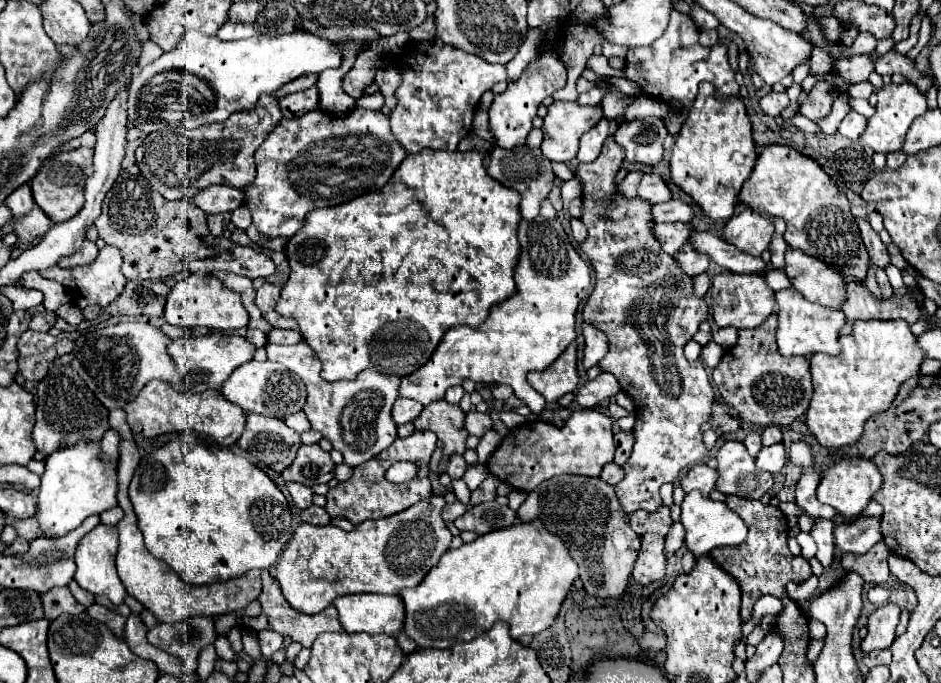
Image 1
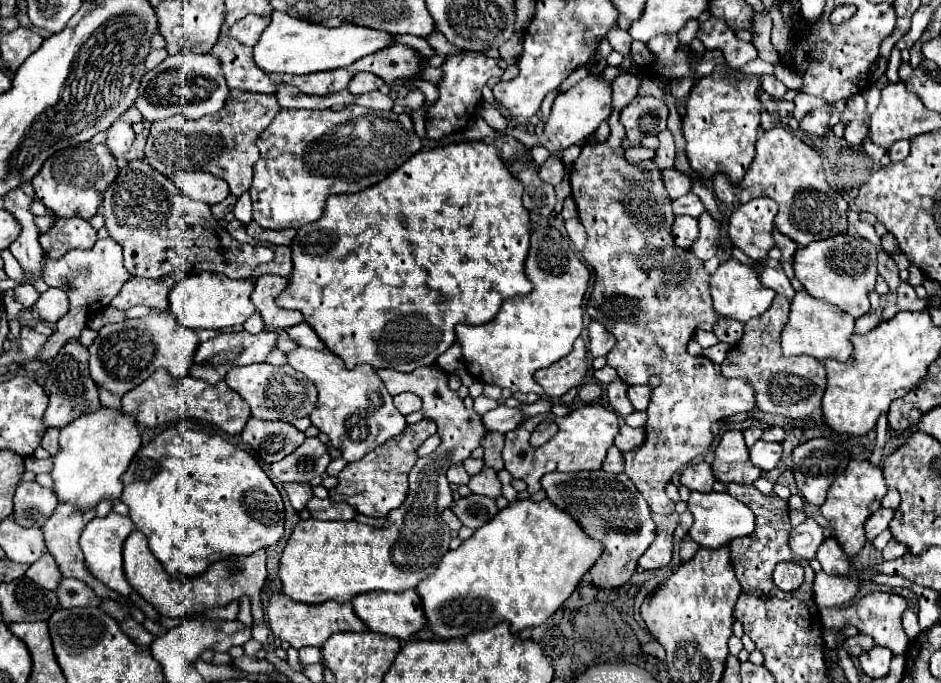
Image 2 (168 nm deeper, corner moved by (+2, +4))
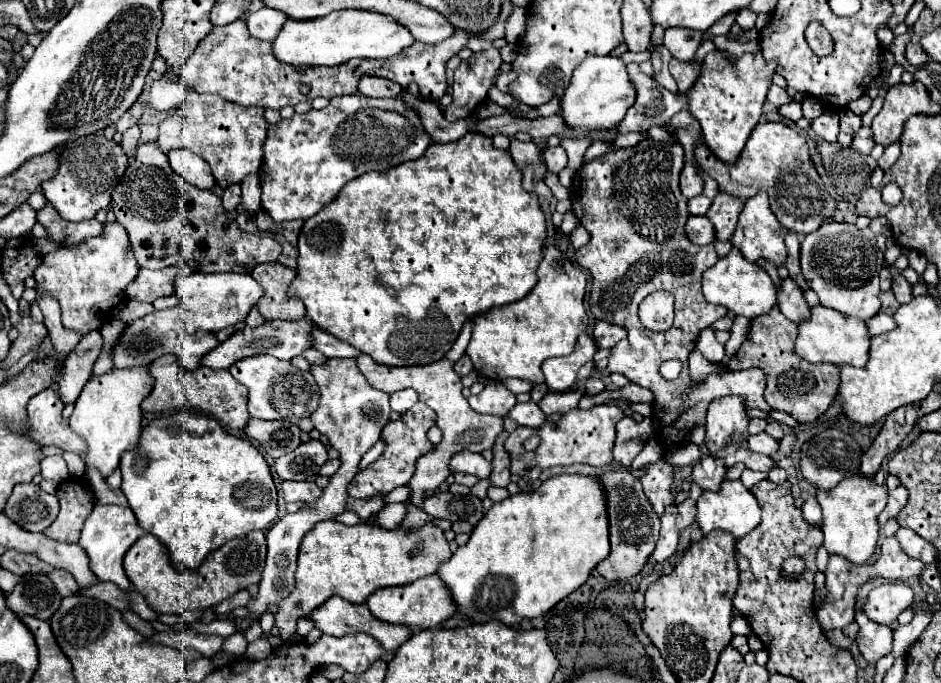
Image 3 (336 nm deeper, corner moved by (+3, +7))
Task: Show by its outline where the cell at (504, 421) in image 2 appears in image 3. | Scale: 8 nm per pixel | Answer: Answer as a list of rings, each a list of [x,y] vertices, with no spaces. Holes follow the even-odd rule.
[[[534,401],[516,403],[516,407],[512,407],[512,411],[508,411],[508,417],[514,419],[518,425],[526,425],[526,427],[534,427],[534,429],[538,429],[546,421],[546,415],[540,411],[540,407]]]

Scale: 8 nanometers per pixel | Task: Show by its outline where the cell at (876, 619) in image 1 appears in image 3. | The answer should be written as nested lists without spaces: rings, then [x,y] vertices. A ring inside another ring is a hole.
[[[888,583],[888,591],[872,589],[864,601],[864,615],[880,625],[892,627],[898,615],[912,605],[912,589],[904,583]]]

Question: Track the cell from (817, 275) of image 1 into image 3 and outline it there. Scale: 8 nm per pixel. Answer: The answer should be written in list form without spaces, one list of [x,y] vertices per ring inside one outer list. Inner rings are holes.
[[[824,223],[818,231],[810,233],[800,247],[802,275],[810,289],[816,291],[824,307],[836,309],[856,319],[870,319],[880,309],[878,273],[884,255],[876,245],[876,235],[870,229],[858,229],[850,223]]]

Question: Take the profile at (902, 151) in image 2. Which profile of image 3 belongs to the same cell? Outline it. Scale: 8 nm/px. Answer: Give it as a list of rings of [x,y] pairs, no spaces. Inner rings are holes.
[[[898,143],[888,145],[886,151],[884,151],[884,155],[878,159],[878,167],[886,171],[890,165],[894,165],[898,161],[898,157],[900,157],[900,145]]]

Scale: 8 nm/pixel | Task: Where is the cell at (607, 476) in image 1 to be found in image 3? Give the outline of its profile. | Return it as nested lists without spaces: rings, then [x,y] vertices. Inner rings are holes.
[[[622,417],[616,425],[616,441],[614,441],[614,463],[622,467],[630,467],[634,457],[642,451],[644,443],[640,439],[650,439],[652,435],[652,419],[644,417],[642,423],[634,423],[632,417]]]

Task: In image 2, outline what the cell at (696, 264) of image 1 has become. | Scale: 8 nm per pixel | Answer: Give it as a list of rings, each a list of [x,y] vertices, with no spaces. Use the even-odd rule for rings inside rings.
[[[709,212],[701,214],[699,218],[699,238],[697,242],[691,246],[691,250],[697,254],[697,258],[701,258],[703,262],[713,258],[721,240],[721,224],[719,220],[715,220]]]

